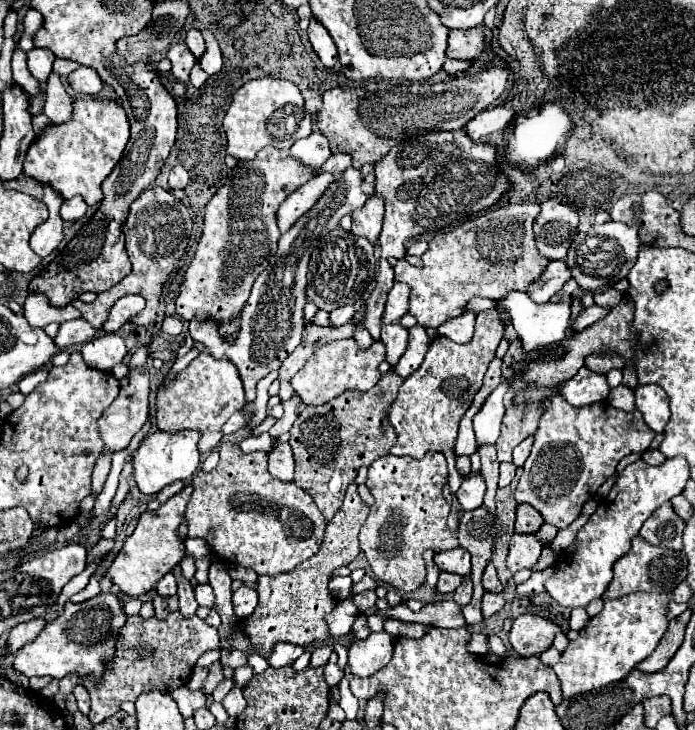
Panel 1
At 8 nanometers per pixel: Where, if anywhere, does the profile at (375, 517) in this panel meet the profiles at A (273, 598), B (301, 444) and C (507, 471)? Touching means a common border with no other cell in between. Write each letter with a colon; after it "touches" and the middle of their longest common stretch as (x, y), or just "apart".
A: touches (361, 528)
B: touches (377, 458)
C: apart

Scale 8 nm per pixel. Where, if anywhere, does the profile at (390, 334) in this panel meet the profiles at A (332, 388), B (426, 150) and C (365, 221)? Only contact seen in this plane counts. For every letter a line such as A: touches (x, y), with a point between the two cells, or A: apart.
A: touches (385, 348)
B: touches (382, 325)
C: apart

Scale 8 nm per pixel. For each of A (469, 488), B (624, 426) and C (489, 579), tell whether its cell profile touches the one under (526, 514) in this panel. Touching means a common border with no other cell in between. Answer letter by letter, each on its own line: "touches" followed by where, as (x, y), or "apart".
A: apart
B: touches (534, 508)
C: apart

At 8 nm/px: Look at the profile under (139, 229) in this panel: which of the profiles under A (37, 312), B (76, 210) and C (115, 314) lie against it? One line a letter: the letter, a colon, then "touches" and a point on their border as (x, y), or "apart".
A: touches (77, 309)
B: apart
C: touches (122, 297)

